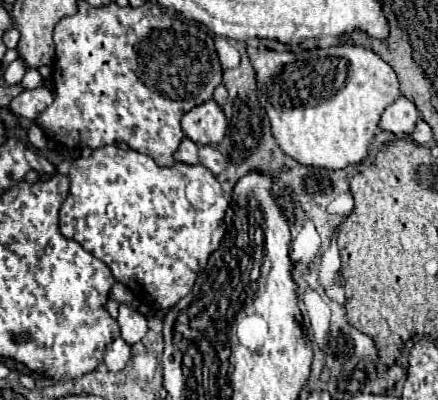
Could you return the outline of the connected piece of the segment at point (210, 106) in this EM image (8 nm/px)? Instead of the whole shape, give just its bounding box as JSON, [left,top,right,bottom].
[181,99,227,145]

